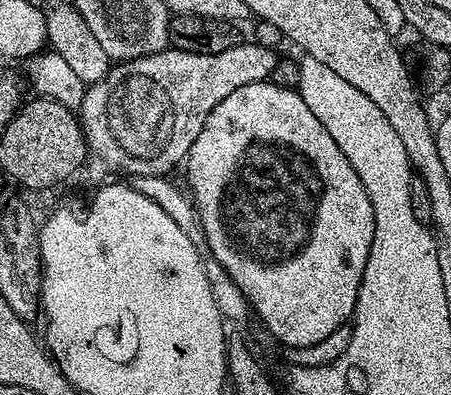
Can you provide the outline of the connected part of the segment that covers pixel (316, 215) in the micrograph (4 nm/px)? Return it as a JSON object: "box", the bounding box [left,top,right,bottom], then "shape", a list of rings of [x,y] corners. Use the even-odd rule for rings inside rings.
{"box":[187,82,373,349],"shape":[[[262,82],[259,84],[248,84],[247,86],[239,86],[239,90],[235,90],[223,98],[223,102],[219,102],[219,106],[215,106],[217,112],[211,110],[213,114],[213,120],[209,120],[209,132],[200,131],[201,140],[194,138],[194,142],[197,144],[197,148],[191,144],[188,145],[187,150],[193,154],[193,181],[187,184],[188,191],[191,192],[194,188],[197,188],[197,195],[191,198],[192,205],[196,208],[197,216],[201,223],[201,231],[203,233],[203,240],[209,243],[209,249],[207,249],[208,255],[212,259],[216,260],[217,265],[222,267],[226,271],[226,274],[233,280],[235,286],[239,286],[241,295],[245,297],[246,304],[249,305],[252,315],[258,316],[259,319],[265,323],[265,328],[278,340],[279,343],[285,344],[286,349],[302,348],[303,346],[311,346],[309,340],[315,340],[317,343],[323,342],[321,336],[325,335],[325,332],[329,334],[335,334],[335,330],[346,327],[353,319],[353,313],[357,310],[357,295],[361,289],[361,279],[363,278],[363,270],[367,266],[367,258],[369,257],[369,251],[371,250],[371,242],[373,241],[373,207],[371,206],[371,198],[369,192],[364,188],[363,182],[360,180],[359,174],[356,172],[353,163],[347,157],[341,155],[341,152],[336,147],[331,146],[331,154],[325,154],[323,158],[323,166],[305,166],[305,162],[297,156],[291,156],[291,154],[285,154],[285,132],[322,132],[325,128],[323,122],[319,122],[319,118],[315,118],[315,114],[311,114],[311,106],[307,106],[307,102],[303,102],[300,91],[294,90],[293,92],[289,88],[280,88],[279,85],[273,84],[274,82]]]}

